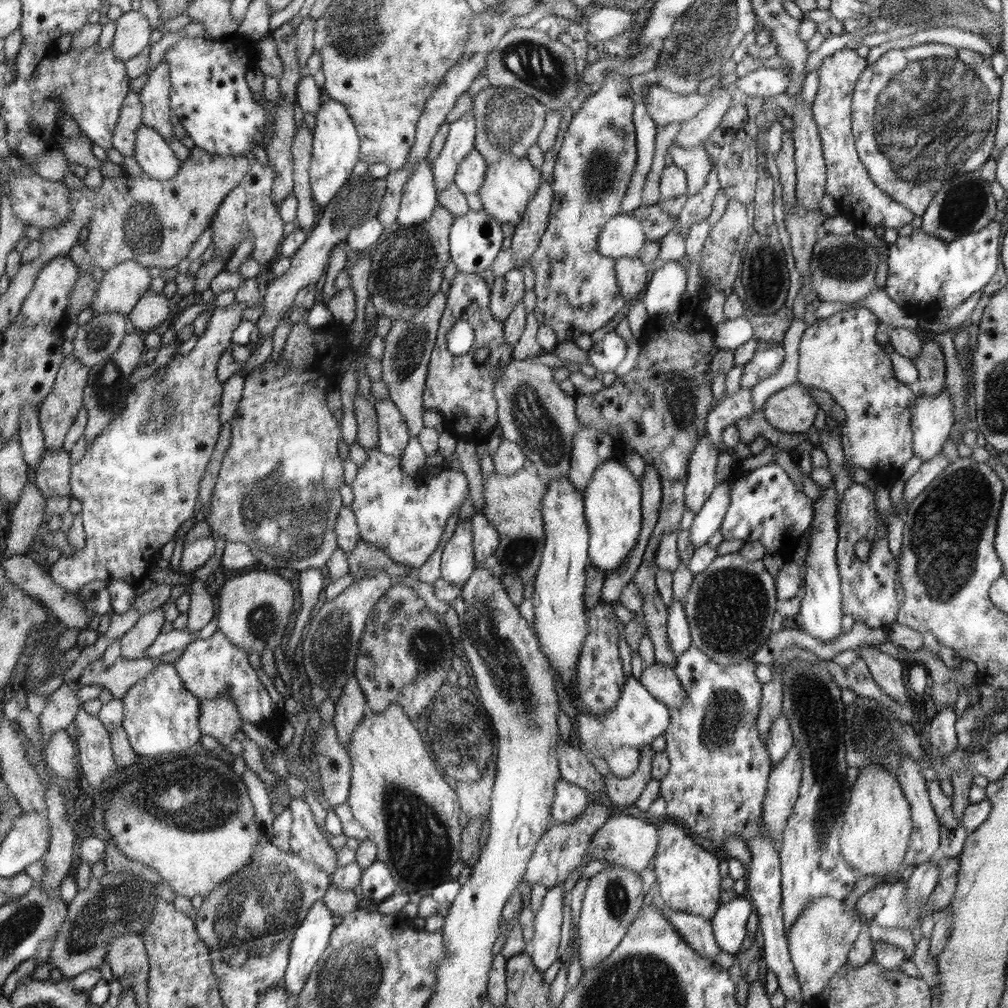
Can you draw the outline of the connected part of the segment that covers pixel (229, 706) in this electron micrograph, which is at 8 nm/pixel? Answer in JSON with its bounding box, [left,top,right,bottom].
[199,697,241,747]

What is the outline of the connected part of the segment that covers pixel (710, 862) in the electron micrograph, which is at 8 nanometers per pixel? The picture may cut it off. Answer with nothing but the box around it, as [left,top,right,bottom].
[652,822,722,920]

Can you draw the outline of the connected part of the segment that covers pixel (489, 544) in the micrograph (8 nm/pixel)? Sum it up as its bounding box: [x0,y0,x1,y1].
[470,513,499,562]

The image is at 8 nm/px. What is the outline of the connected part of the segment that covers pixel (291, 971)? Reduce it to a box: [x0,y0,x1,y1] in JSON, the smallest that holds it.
[282,899,334,1003]

